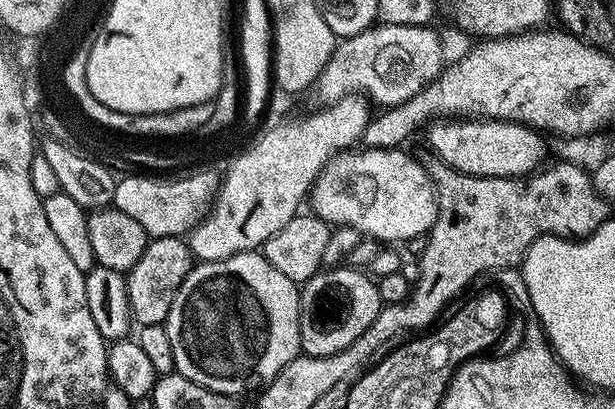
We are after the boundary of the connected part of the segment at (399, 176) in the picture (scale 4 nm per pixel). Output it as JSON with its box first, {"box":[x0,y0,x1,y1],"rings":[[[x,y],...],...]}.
{"box":[310,147,436,243],"rings":[[[348,147],[339,151],[324,165],[310,190],[311,212],[333,227],[357,229],[365,238],[381,243],[399,241],[405,243],[415,237],[424,237],[436,218],[436,186],[423,164],[419,165],[404,149]]]}

